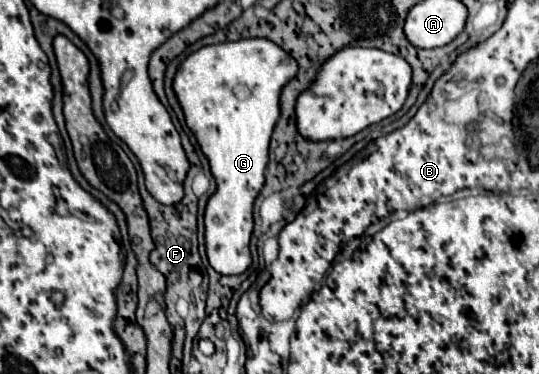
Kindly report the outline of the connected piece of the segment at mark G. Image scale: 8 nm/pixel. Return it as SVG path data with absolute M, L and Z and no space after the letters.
M243 38L237 42L203 46L189 54L173 78L173 90L185 112L185 122L195 134L201 152L207 156L217 182L217 190L205 208L205 250L209 264L219 274L243 274L251 264L249 238L253 230L253 202L265 182L269 140L279 118L279 94L295 74L297 62L277 44L265 38Z

